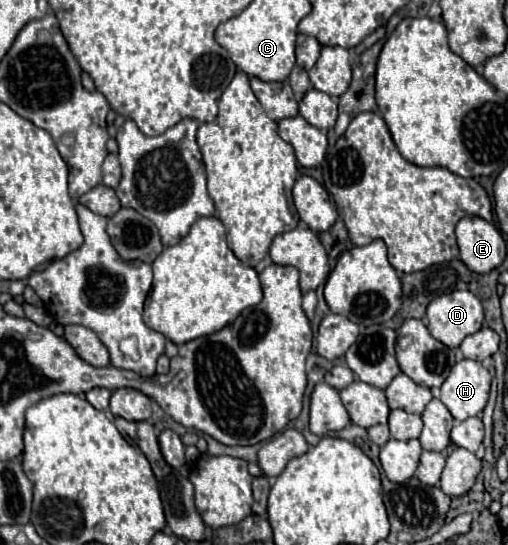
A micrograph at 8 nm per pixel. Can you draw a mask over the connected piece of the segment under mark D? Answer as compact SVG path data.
M468 290L434 298L426 308L426 316L430 334L448 348L458 348L466 336L478 332L484 324L482 302Z

